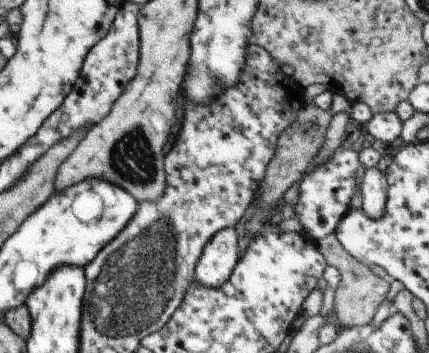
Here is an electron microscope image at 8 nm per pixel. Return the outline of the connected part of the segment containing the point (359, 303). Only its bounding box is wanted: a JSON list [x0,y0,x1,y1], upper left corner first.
[314,234,389,329]

